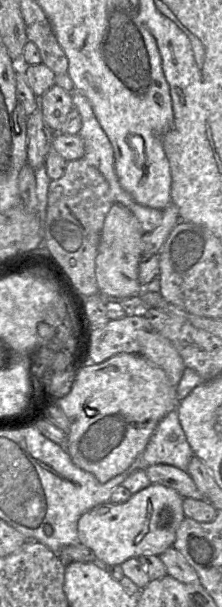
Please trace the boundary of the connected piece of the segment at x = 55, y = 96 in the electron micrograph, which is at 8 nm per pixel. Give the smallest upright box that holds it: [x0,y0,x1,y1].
[39,84,75,133]

